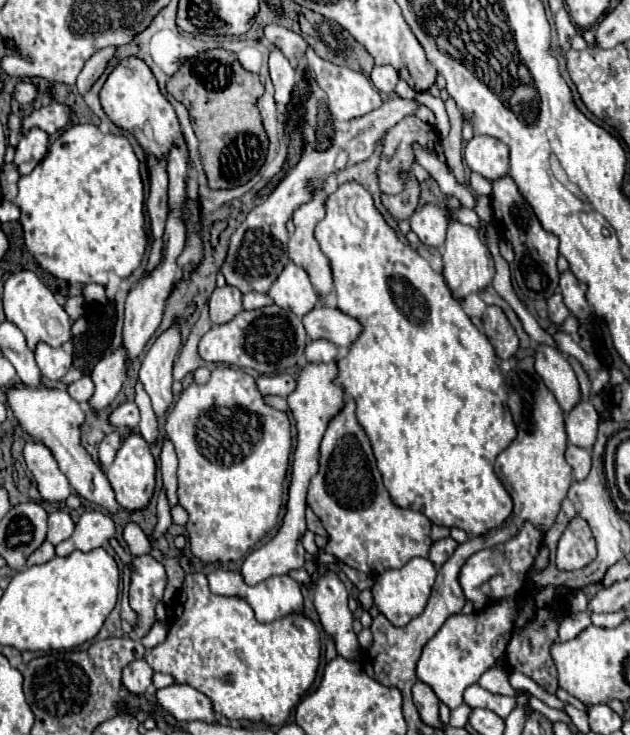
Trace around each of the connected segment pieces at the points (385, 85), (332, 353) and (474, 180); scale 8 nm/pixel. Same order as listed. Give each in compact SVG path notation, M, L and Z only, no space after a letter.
M374 66L372 82L380 92L392 94L394 88L396 88L396 82L398 82L398 74L392 66Z
M316 340L310 342L306 348L306 360L320 364L320 362L332 362L338 356L338 348L334 344L328 344L328 340Z
M472 174L472 176L470 176L470 184L472 184L472 190L474 190L476 194L480 194L480 196L490 196L490 194L492 194L492 184L490 184L488 180L484 180L482 176Z

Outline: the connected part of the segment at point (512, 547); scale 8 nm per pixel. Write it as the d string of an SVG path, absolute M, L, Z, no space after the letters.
M526 524L520 530L520 534L510 538L508 542L498 544L494 548L480 550L468 558L468 562L462 566L462 572L460 572L460 586L466 594L466 598L474 604L474 610L480 610L504 596L518 594L524 588L524 584L526 584L524 576L538 554L540 538L542 538L540 530L532 524Z

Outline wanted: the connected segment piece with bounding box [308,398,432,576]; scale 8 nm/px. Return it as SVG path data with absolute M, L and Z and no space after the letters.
M346 398L342 410L328 422L326 434L320 442L320 468L318 474L314 474L314 478L310 480L310 488L308 488L308 504L330 534L326 552L334 554L348 566L366 572L370 576L382 574L390 568L402 568L408 560L416 556L428 556L428 550L432 546L430 540L432 522L422 512L410 508L402 510L392 502L382 482L382 474L376 468L370 440L356 420L356 404L352 398Z

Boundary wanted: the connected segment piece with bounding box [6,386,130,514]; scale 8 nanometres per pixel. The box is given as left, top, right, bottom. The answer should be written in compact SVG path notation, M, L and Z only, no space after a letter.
M10 386L6 390L6 398L8 398L10 410L16 416L20 428L26 434L30 434L32 440L36 440L38 444L46 446L52 452L54 460L58 462L58 468L66 474L72 490L78 496L106 508L110 514L118 514L118 512L130 514L128 510L120 508L120 504L114 500L114 492L112 492L112 488L110 488L110 484L106 480L106 474L90 458L90 454L84 450L84 446L80 442L80 426L84 422L84 412L82 412L82 406L72 396L68 396L66 390Z

